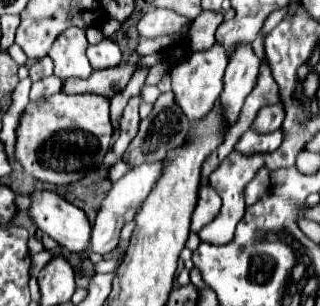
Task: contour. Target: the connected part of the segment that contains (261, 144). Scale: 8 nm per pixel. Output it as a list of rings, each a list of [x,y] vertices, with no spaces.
[[[248,129],[238,141],[236,149],[240,153],[270,153],[280,147],[284,139],[284,131],[278,129],[274,133],[258,133],[256,129]]]

